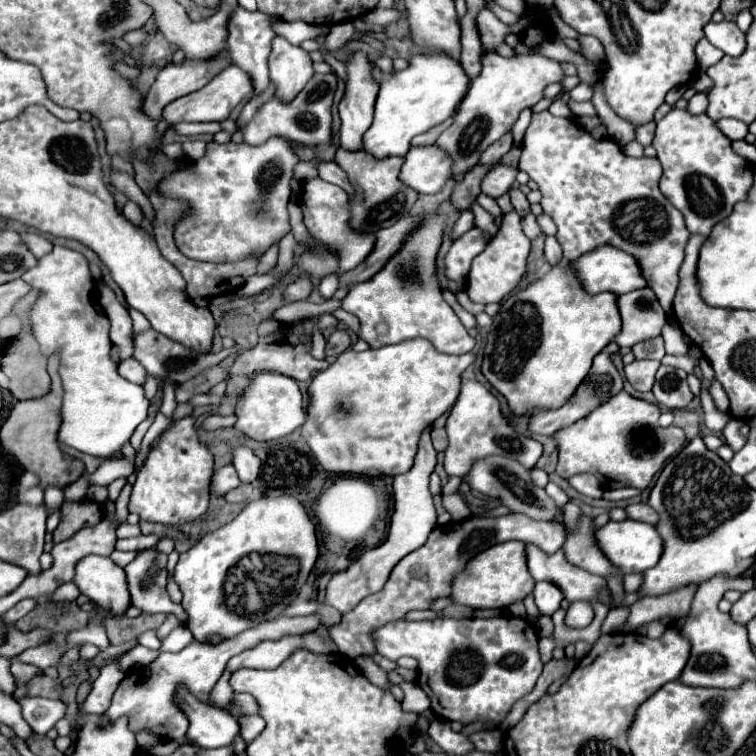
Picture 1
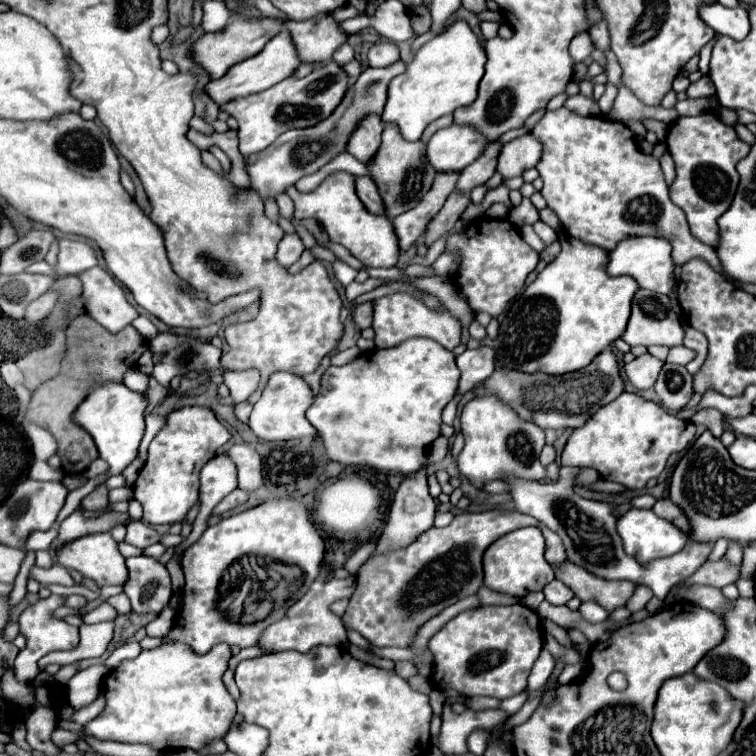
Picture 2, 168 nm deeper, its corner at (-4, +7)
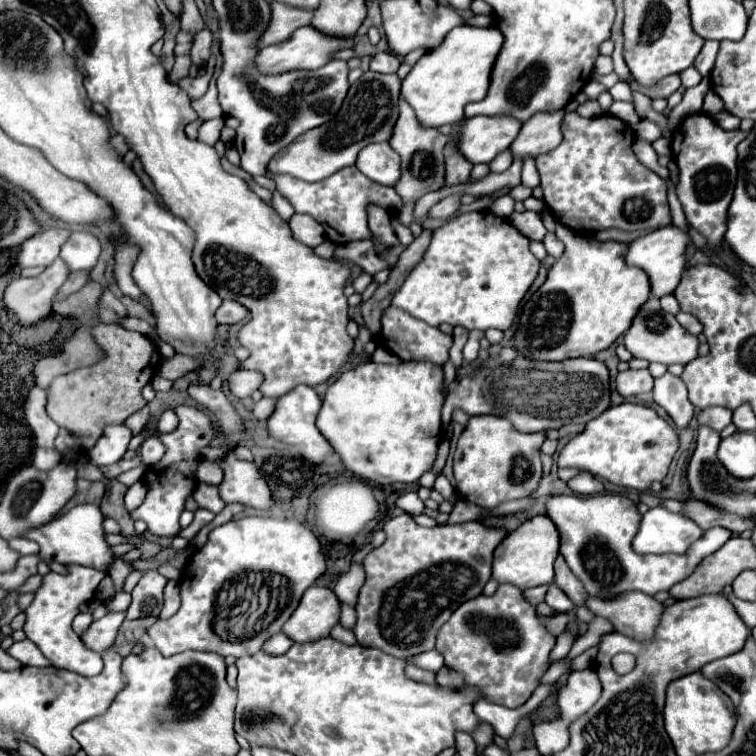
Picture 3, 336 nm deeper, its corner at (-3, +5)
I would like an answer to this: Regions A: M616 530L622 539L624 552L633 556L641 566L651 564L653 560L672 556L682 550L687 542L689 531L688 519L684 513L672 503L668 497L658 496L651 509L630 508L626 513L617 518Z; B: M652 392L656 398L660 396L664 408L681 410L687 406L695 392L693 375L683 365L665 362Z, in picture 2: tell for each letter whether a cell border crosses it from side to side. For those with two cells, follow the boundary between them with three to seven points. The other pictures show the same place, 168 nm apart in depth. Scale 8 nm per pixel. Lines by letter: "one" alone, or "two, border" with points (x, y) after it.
A: two, border (651, 508), (659, 517), (667, 519), (687, 532)
B: one

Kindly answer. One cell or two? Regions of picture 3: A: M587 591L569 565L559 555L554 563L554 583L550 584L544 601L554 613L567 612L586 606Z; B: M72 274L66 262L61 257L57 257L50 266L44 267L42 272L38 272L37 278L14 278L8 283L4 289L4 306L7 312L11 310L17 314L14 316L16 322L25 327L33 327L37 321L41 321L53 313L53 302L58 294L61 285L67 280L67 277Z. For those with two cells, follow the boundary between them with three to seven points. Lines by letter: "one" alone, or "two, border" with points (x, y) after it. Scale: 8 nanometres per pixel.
A: two, border (553, 583), (566, 595), (574, 609)
B: one

